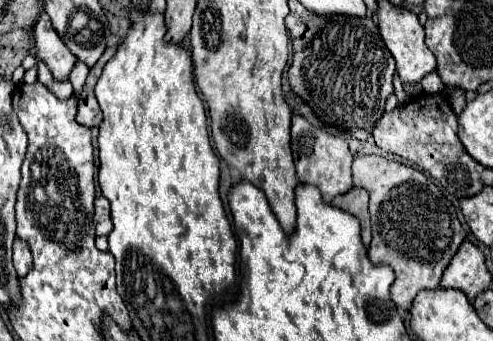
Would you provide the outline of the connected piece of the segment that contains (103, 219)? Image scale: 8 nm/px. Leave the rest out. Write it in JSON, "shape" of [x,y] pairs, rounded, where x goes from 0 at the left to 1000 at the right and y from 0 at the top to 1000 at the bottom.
{"shape":[[[197,578],[193,584],[193,630],[189,630],[189,654],[193,654],[193,683],[197,689],[217,689],[225,677],[225,630],[221,630],[221,589],[213,589],[213,578]]]}

